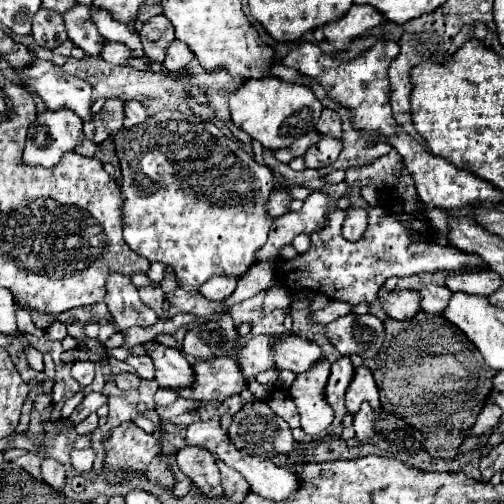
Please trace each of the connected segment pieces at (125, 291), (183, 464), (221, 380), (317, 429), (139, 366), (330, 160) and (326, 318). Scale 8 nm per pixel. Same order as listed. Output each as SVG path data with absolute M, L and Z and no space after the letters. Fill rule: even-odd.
M110 272L106 280L106 304L118 330L128 330L134 324L154 324L158 320L156 312L140 300L130 278L118 272Z
M184 446L176 454L178 468L208 496L222 494L220 486L220 472L216 466L214 456L208 450L198 446Z
M210 358L194 364L196 384L192 388L184 388L178 392L182 398L192 398L198 402L212 402L240 394L246 390L246 378L240 372L240 366L234 358Z
M322 360L314 364L308 372L296 376L294 386L290 388L290 396L300 412L302 430L306 434L322 434L334 418L334 412L324 396L324 384L328 384L330 362Z
M130 356L130 358L126 360L126 364L130 364L130 366L138 372L140 378L154 378L156 368L154 368L150 356Z
M324 136L316 146L312 146L312 148L304 154L306 168L324 168L324 166L334 164L334 162L338 160L342 148L344 148L344 142L342 142L342 140Z
M330 300L330 304L326 308L322 308L320 312L314 312L314 322L318 324L328 324L328 322L334 322L342 316L348 316L352 314L352 304L344 304L344 302L338 302L338 300Z

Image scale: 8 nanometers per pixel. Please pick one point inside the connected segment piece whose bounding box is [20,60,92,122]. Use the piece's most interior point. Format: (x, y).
(58, 89)

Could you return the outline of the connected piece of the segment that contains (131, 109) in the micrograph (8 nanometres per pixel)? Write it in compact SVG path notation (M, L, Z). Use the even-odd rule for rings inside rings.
M136 100L126 104L126 120L124 120L124 128L132 128L136 124L142 124L148 118L148 108L144 104L138 104Z

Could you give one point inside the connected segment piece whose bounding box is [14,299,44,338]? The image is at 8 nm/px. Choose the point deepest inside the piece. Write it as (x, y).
(25, 324)

